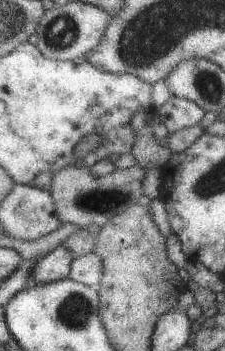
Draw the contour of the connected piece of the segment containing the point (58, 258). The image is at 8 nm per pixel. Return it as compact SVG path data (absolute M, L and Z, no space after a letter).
M59 244L54 250L50 251L37 261L37 264L31 271L30 282L26 286L29 286L30 284L43 284L66 278L69 272L69 263L72 261L72 259L73 257L69 255L61 244Z

